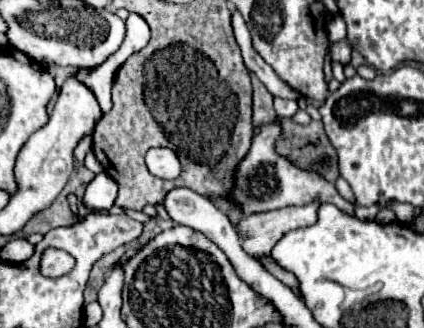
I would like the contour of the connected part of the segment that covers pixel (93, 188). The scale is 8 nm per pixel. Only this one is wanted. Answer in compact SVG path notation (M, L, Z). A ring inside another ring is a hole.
M107 172L97 174L95 180L87 186L83 196L89 210L109 210L115 198L117 198L117 184Z

